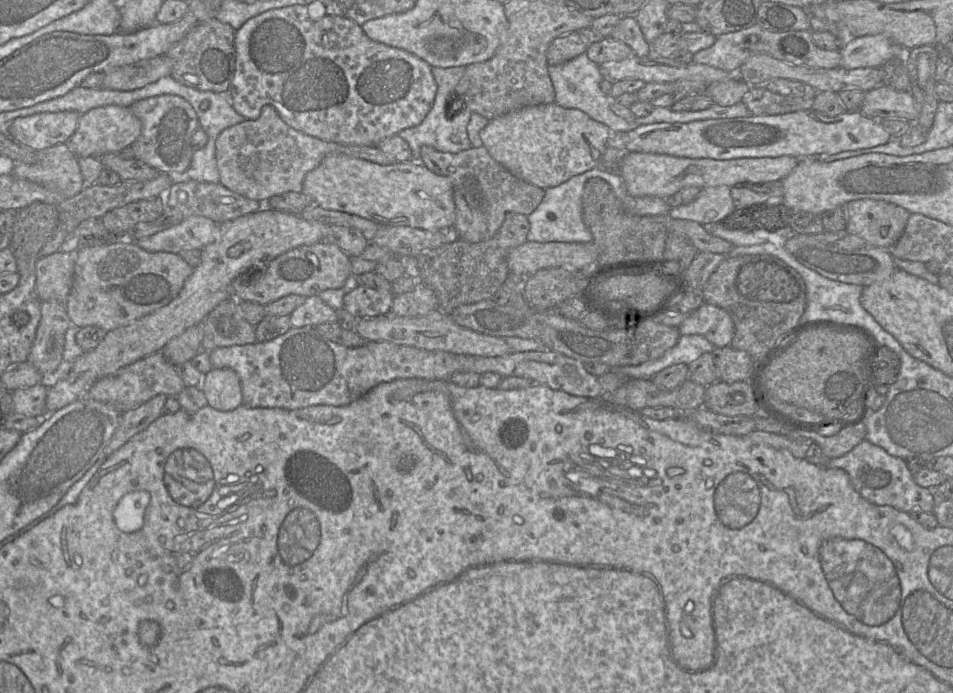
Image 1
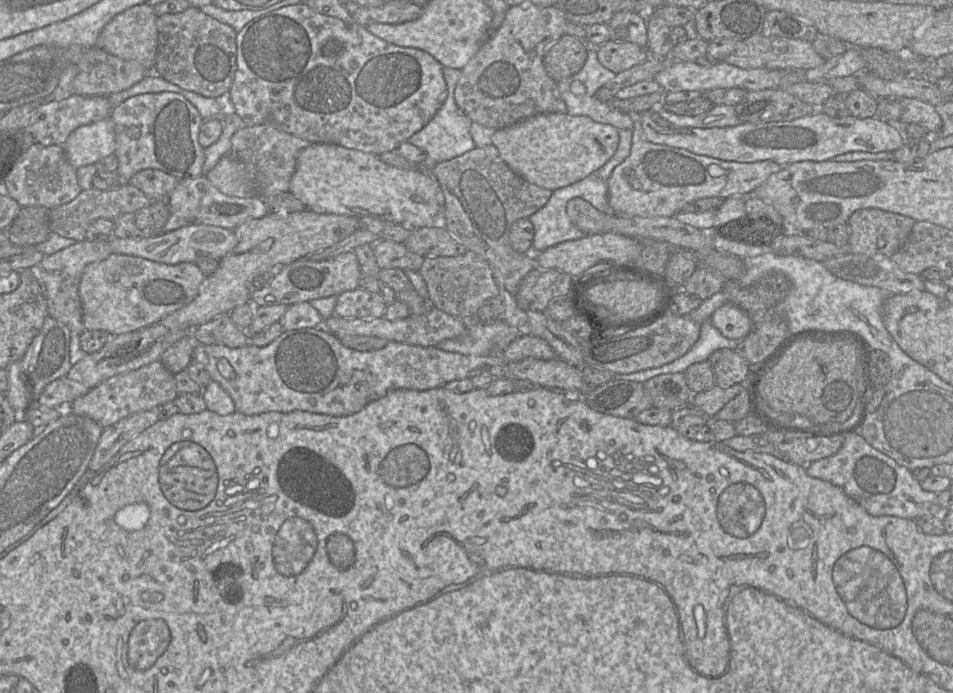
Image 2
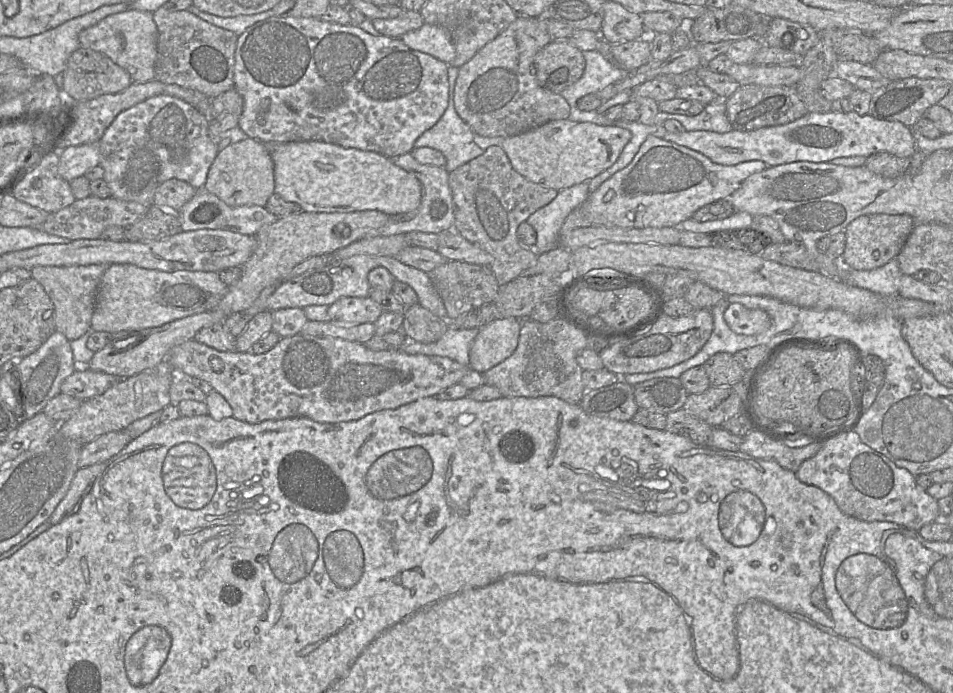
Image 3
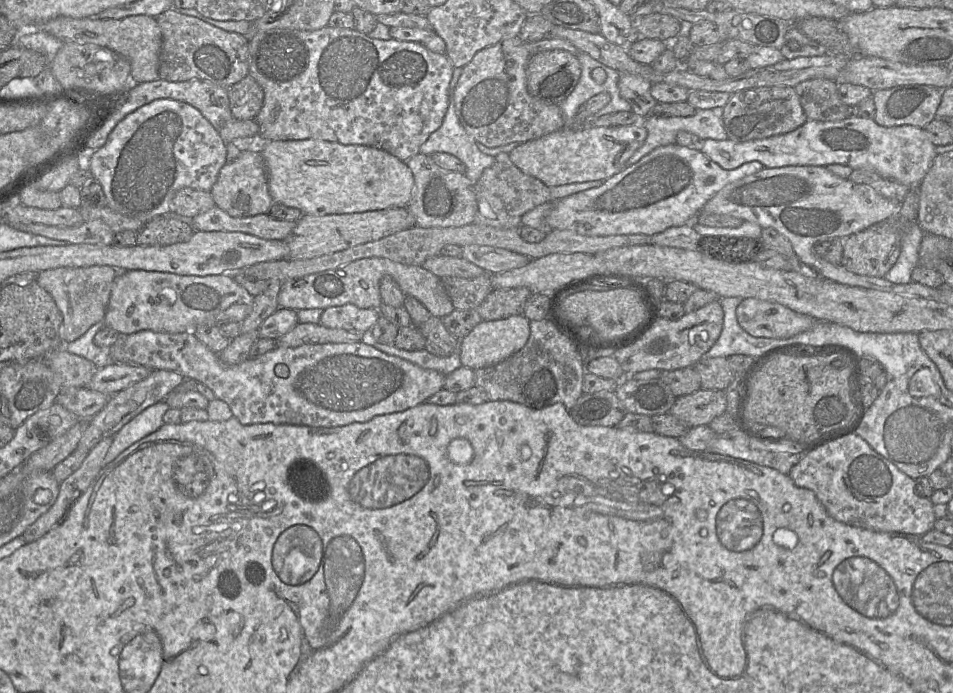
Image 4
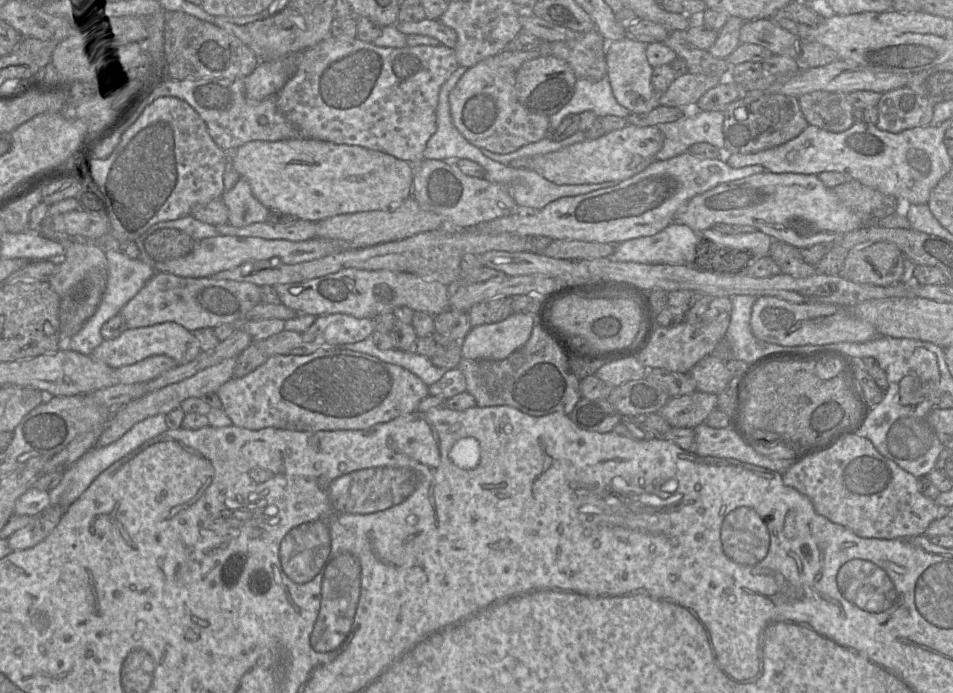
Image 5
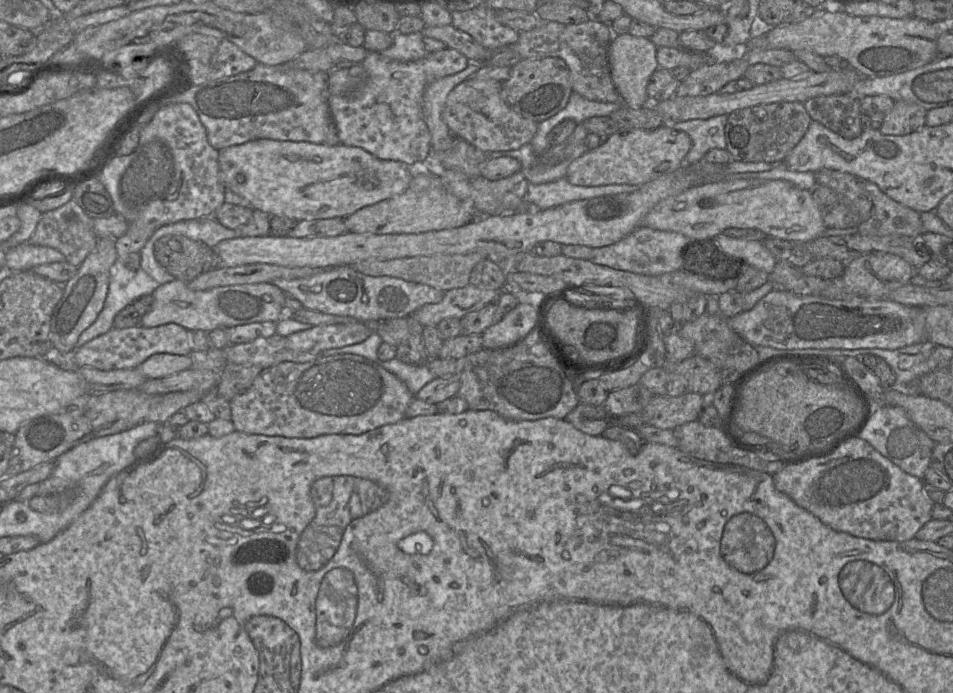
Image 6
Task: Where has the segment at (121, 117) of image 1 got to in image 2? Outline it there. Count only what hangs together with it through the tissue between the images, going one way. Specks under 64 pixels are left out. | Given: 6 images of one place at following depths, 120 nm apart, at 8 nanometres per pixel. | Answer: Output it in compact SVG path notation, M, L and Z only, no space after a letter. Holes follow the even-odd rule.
M110 118L75 129L63 144L67 160L76 169L114 154L116 138Z

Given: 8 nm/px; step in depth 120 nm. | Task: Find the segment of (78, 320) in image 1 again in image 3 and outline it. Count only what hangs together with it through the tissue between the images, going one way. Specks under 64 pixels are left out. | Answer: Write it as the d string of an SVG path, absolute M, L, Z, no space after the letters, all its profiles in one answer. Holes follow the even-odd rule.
M112 264L102 275L96 295L91 329L117 333L160 327L171 321L215 309L228 291L217 272L164 272L133 264Z

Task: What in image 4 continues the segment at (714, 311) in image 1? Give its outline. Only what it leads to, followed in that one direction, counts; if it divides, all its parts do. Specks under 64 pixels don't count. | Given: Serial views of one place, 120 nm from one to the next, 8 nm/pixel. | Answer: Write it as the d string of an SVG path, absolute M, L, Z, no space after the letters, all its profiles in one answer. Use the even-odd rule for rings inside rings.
M744 298L737 306L736 316L749 335L761 338L790 338L810 330L817 322L809 315L756 298Z

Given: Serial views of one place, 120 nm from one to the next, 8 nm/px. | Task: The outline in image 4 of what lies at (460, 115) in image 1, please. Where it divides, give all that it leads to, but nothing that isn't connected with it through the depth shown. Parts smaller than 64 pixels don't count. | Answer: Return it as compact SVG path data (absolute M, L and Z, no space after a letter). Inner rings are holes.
M454 68L448 89L448 108L441 126L420 146L420 152L429 155L444 152L456 156L466 166L465 176L474 185L483 171L495 162L495 157L482 153L476 140L467 133L455 111L454 92L463 68Z

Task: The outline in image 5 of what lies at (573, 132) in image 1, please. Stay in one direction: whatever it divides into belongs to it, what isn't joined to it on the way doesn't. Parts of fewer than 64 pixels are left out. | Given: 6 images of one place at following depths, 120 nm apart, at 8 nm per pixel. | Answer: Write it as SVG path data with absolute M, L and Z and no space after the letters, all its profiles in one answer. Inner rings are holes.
M628 124L620 130L607 132L594 140L585 139L555 152L514 160L510 166L535 171L557 185L623 181L656 161L656 155L661 150L663 142L664 135L657 126L641 127Z

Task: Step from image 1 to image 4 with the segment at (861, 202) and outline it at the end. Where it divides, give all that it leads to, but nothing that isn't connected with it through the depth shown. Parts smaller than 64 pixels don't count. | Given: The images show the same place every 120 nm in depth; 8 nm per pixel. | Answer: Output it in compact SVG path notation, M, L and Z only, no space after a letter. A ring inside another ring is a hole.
M920 185L909 187L899 213L843 239L844 250L841 265L859 275L884 277L901 252L902 227L905 224L917 222L919 198Z

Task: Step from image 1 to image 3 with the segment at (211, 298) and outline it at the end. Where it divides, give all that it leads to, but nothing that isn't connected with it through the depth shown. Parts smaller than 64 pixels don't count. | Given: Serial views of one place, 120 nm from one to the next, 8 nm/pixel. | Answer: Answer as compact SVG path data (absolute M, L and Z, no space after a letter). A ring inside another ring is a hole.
M364 210L355 212L302 212L278 218L274 223L263 226L255 235L257 246L241 266L242 275L237 283L228 286L225 296L219 301L215 309L224 312L226 316L238 312L244 312L258 298L260 293L268 286L280 280L302 261L318 255L330 255L353 242L369 237L369 233L383 227L390 216L376 210Z

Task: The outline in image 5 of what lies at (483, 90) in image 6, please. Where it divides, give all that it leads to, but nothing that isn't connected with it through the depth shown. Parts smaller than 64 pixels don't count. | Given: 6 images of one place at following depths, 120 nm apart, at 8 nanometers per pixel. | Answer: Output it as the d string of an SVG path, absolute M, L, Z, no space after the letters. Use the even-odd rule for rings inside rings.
M488 57L470 67L449 94L453 124L471 144L498 154L514 152L547 137L549 117L529 112L518 101L515 73Z

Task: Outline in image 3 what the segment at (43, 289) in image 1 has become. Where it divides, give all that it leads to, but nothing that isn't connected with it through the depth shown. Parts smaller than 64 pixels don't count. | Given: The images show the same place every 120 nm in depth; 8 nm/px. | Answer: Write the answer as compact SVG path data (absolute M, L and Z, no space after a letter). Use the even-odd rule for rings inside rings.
M105 264L70 267L36 266L30 270L31 278L42 285L54 305L56 330L64 334L69 341L80 338L91 328L98 286L109 266Z

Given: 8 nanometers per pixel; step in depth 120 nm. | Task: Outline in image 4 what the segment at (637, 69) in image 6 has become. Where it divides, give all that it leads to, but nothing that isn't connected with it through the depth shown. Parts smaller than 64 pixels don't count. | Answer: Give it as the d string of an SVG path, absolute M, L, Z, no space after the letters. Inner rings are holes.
M619 73L619 91L631 105L632 111L640 118L646 118L658 103L651 95L652 83L640 76Z

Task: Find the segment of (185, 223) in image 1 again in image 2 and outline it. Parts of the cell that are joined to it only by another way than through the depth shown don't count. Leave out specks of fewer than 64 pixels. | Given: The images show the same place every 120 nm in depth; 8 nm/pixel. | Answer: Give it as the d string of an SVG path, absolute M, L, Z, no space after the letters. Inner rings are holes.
M205 224L184 226L147 238L119 238L112 236L108 241L112 253L138 256L168 265L176 265L183 262L196 263L201 258L212 258L219 261L238 244L233 230Z

